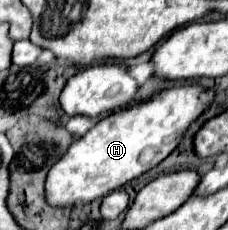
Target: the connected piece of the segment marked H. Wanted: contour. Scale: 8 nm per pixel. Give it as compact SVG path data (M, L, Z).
M202 86L170 88L140 106L116 110L100 120L86 136L74 140L66 154L50 168L44 192L48 206L74 208L78 204L90 204L154 168L178 146L190 122L204 112L206 106L200 102L200 92Z

